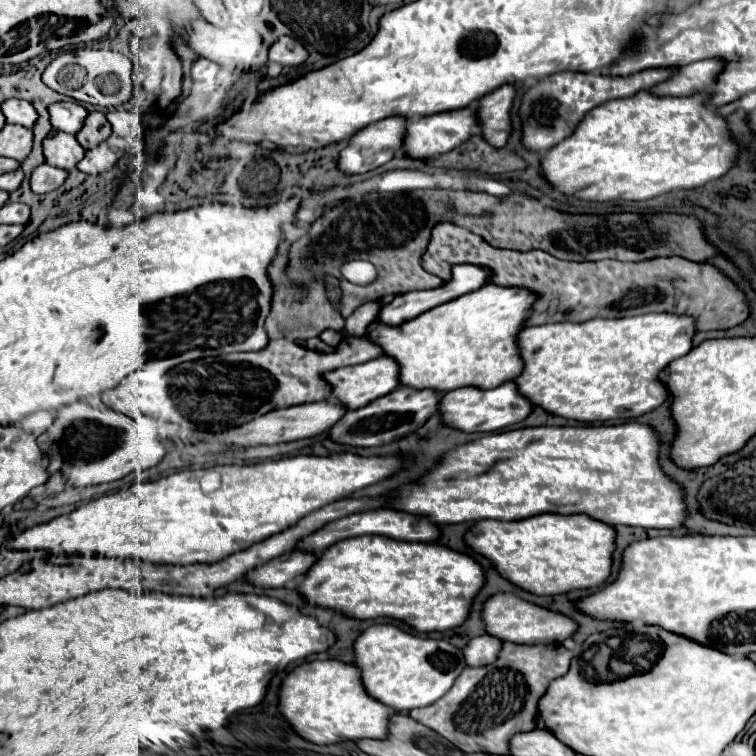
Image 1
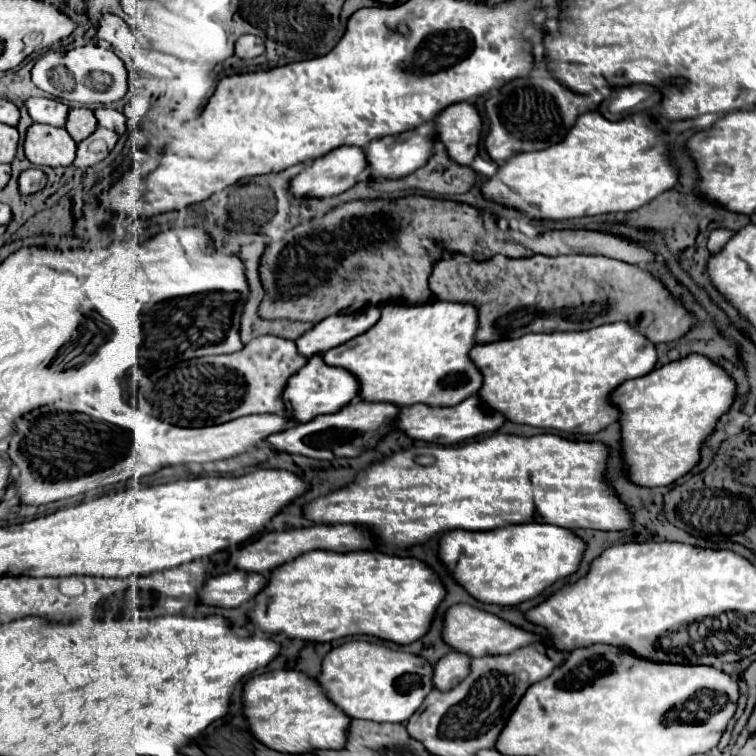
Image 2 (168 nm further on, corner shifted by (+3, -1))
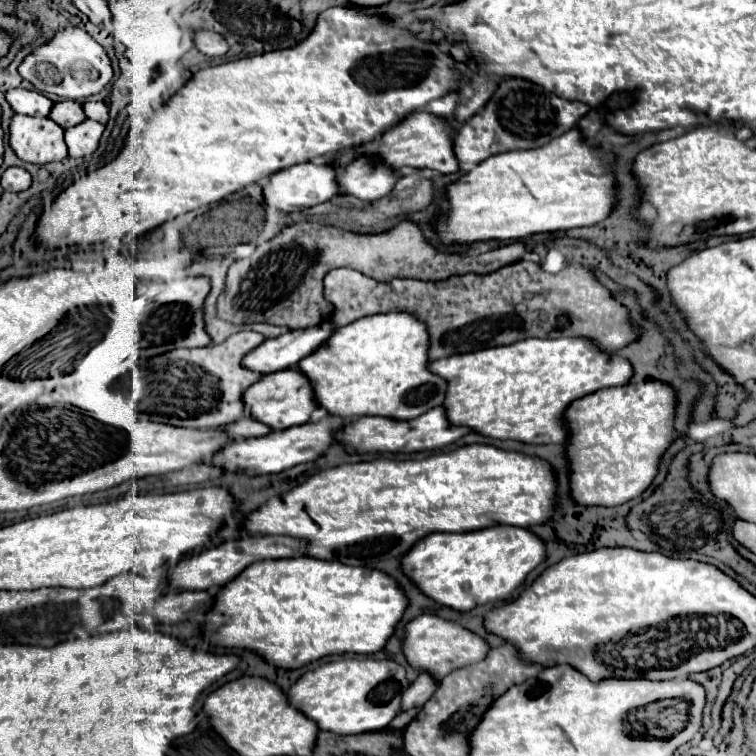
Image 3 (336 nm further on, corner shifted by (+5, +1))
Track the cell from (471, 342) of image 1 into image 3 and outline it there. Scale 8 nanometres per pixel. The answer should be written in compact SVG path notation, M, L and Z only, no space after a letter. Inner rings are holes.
M380 313L338 327L328 343L322 343L314 355L298 363L298 371L304 371L312 379L312 385L316 385L316 403L330 415L340 415L348 421L364 415L416 419L440 407L446 393L446 381L426 371L426 365L426 325L406 313Z

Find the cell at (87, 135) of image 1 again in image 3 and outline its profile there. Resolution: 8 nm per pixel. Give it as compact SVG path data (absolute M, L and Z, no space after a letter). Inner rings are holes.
M60 101L60 103L54 103L50 115L48 115L52 121L56 121L62 129L68 129L68 127L74 127L78 123L82 123L86 119L84 115L84 109L78 101Z

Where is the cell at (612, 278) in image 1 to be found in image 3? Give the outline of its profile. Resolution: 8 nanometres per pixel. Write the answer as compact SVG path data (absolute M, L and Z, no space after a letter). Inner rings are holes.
M524 259L488 275L462 275L438 283L418 279L392 279L380 283L354 269L332 269L324 277L324 297L334 305L330 323L342 327L356 319L390 311L416 315L416 319L428 325L430 361L500 347L500 343L510 345L528 337L588 337L598 349L614 353L636 339L636 329L630 327L626 309L616 303L606 289L602 303L602 289L604 287L596 283L596 277L586 267L568 265L552 275ZM516 305L524 305L526 311L516 311Z

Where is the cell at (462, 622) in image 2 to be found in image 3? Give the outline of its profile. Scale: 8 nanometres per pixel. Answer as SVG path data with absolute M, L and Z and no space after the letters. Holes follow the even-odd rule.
M420 615L412 621L408 621L404 627L402 653L410 667L428 673L436 683L440 683L444 679L444 675L448 675L460 667L482 661L488 653L488 645L484 639L480 639L478 635L460 627L458 623L444 621L436 615Z

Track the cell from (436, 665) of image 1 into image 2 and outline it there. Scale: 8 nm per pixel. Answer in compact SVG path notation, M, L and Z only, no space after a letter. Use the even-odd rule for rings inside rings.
M354 639L334 647L324 657L318 681L328 697L352 719L402 723L420 709L426 695L434 689L432 675L434 667L422 655L392 649L384 641Z

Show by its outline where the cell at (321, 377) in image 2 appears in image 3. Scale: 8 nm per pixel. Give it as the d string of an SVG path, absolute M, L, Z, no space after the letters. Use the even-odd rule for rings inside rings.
M294 369L276 371L272 375L258 379L252 387L248 387L248 391L244 391L244 405L248 407L252 419L262 421L270 429L288 429L294 425L304 425L308 423L310 413L316 409L310 381L300 371Z

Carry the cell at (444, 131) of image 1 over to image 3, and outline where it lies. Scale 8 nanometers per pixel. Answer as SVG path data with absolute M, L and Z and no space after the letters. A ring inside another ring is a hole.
M360 157L340 169L336 181L340 183L340 195L352 195L360 201L372 203L392 191L396 173L380 161Z

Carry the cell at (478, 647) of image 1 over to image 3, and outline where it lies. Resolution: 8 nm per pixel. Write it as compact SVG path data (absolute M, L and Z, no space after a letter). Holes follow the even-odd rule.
M418 675L418 679L408 687L408 691L404 693L404 701L400 703L400 711L408 711L408 709L420 709L436 691L438 683L434 683L434 679L430 675Z

